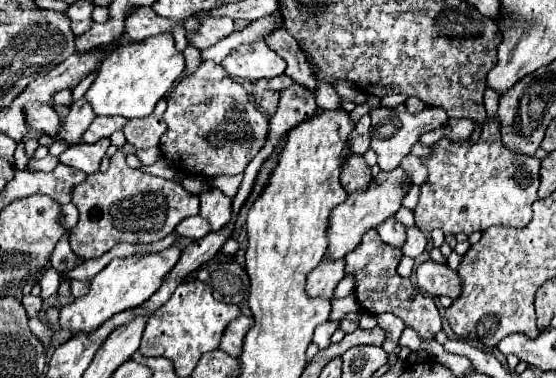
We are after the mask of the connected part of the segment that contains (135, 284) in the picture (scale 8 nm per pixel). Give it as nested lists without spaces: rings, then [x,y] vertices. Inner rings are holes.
[[[171,245],[157,253],[141,253],[141,255],[135,253],[131,257],[115,257],[101,273],[97,273],[91,279],[89,295],[75,299],[73,303],[67,303],[61,309],[59,315],[61,327],[73,333],[89,333],[97,329],[103,321],[113,317],[115,313],[143,305],[161,287],[165,275],[175,267],[179,257],[181,257],[181,249],[177,245]]]

